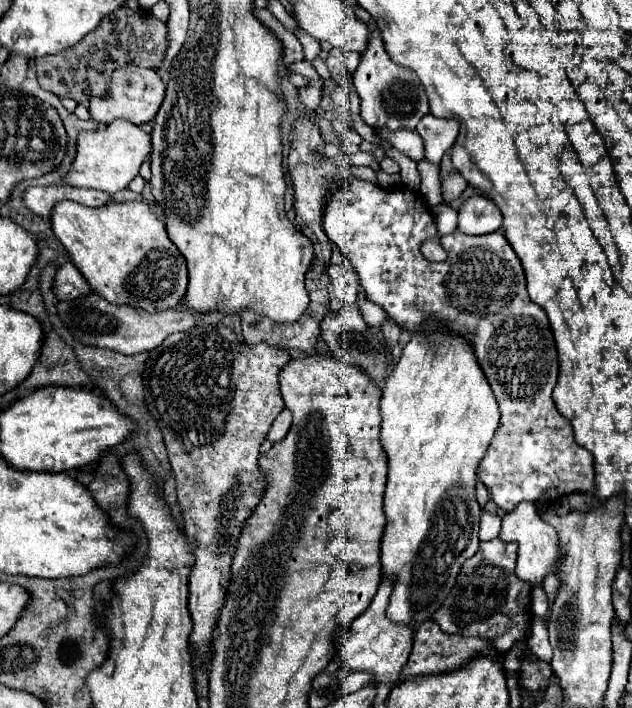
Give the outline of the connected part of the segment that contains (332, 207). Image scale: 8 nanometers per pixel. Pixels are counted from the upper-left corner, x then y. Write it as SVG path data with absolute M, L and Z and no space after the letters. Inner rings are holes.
M356 175L348 179L348 185L342 191L336 189L328 193L322 225L328 239L336 243L356 267L366 299L380 305L400 329L408 333L424 333L426 317L436 319L438 323L444 323L450 333L466 339L474 349L478 365L484 371L502 413L498 429L476 475L500 509L512 511L520 501L536 501L542 493L546 493L548 499L556 499L564 493L594 491L592 453L576 443L572 425L558 413L552 401L552 389L558 381L560 365L548 317L542 307L530 301L522 263L502 231L478 237L464 235L460 231L442 235L440 245L448 253L446 261L428 261L420 247L426 239L434 239L438 231L422 195L406 187L382 189L380 185L364 181Z

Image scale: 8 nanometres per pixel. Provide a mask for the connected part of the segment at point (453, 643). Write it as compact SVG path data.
M428 621L424 623L416 633L414 633L414 645L408 657L408 663L402 669L402 677L416 677L416 675L436 675L436 673L452 673L456 669L462 669L464 665L468 665L472 659L476 657L488 657L492 659L496 665L504 663L504 655L500 651L496 651L496 647L492 645L492 641L484 639L484 637L464 637L464 635L450 635L446 631L440 629L440 625L436 621Z

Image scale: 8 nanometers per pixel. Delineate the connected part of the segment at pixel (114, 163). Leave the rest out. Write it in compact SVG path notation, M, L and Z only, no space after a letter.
M124 119L112 121L106 129L80 131L76 141L76 157L70 171L64 175L62 183L70 187L98 189L104 193L116 193L138 175L138 169L146 155L150 153L150 135L144 133L138 125L132 125Z

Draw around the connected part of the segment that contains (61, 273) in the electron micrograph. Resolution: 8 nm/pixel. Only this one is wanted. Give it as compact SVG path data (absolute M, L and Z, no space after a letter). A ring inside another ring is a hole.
M70 261L56 269L56 275L54 275L56 299L70 301L70 299L76 299L76 297L88 295L88 293L90 293L88 283L82 279L82 273Z

